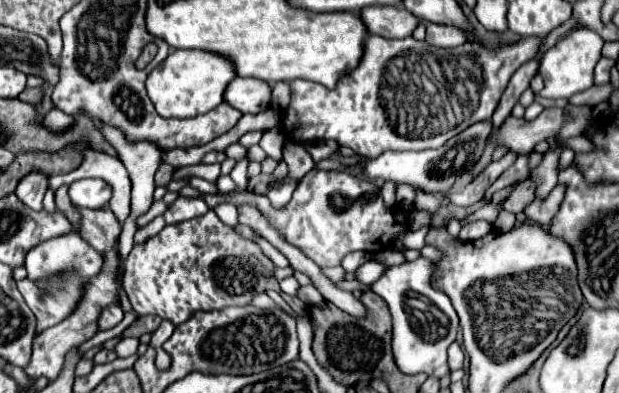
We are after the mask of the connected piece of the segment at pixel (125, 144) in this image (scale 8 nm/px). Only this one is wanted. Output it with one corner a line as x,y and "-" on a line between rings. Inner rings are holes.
100,128
100,132
102,132
104,138
106,138
108,142
112,142
112,146
118,150
120,160
124,162
124,166
126,166
126,170
128,170
128,174
130,174
130,180
132,180
132,212
130,212
130,218
124,222
122,234
120,234
120,238
124,238
124,246
118,246
118,258
120,258
118,282
120,282
120,280
122,280
120,276
122,276
122,272
124,272
124,270
122,270
122,268
124,268
124,260
126,260
128,252
132,250
132,238
134,238
134,232
136,232
136,218
138,218
140,214
144,214
144,212
150,208
150,204
154,202
153,194
156,188
156,184
154,184
154,174
156,174
158,166
162,164
162,152
158,150
158,146
154,146
154,144
150,144
150,142
130,144
130,142
126,140
126,136
124,136
120,130
116,130
116,128

